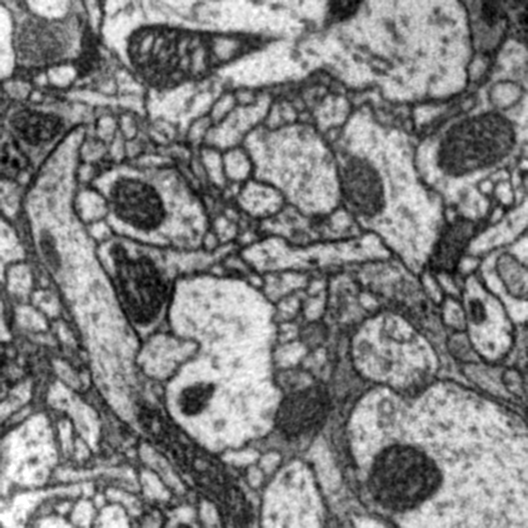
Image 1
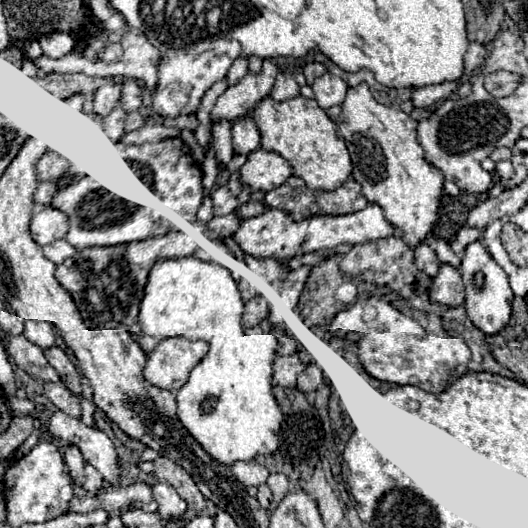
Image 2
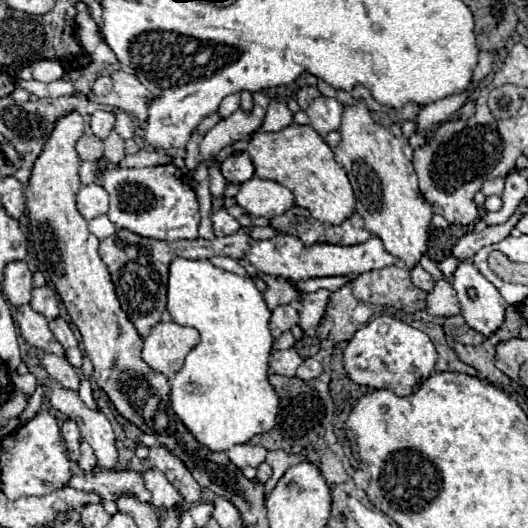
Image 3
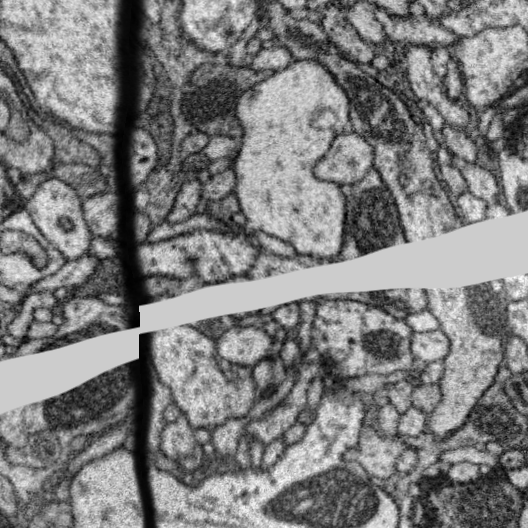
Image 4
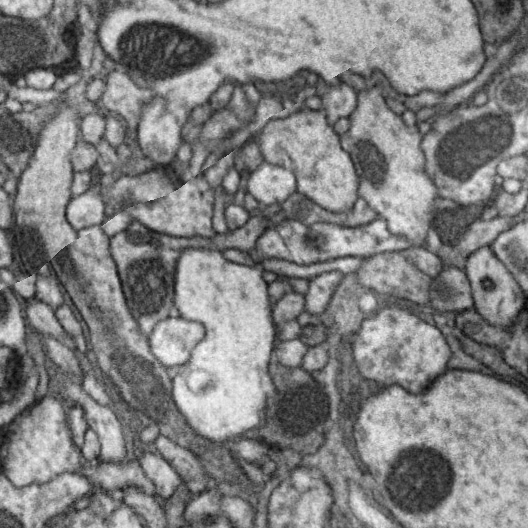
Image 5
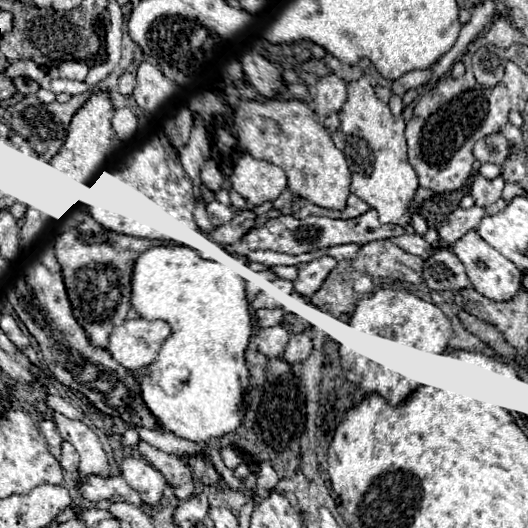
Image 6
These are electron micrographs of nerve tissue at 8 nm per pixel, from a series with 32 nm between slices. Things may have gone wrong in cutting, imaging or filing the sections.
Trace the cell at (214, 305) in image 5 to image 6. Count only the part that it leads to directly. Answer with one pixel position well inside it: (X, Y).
(200, 293)

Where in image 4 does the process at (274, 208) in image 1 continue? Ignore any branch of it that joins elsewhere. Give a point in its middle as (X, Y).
(246, 345)

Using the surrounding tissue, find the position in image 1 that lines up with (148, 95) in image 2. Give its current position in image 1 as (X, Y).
(141, 126)

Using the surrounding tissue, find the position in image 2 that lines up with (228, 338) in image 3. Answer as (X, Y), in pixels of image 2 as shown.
(235, 347)

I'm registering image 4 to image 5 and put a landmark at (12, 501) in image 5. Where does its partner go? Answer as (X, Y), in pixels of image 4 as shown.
(524, 12)

